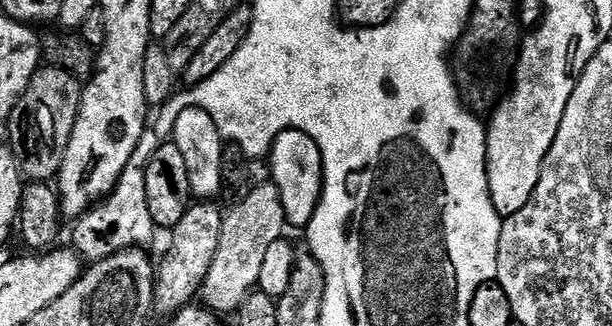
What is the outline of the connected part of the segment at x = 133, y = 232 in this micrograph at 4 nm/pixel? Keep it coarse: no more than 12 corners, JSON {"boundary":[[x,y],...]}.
{"boundary":[[141,134],[109,198],[75,223],[88,262],[145,247],[148,209],[148,162],[162,139]]}

